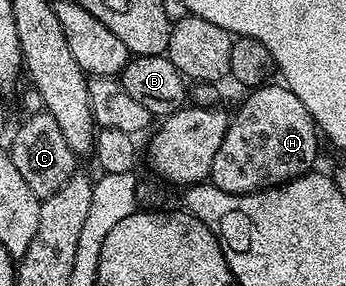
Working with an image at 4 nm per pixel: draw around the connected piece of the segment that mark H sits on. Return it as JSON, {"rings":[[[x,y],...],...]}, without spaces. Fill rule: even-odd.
{"rings":[[[268,82],[260,87],[252,88],[246,93],[243,105],[230,117],[225,138],[221,138],[221,147],[217,150],[217,158],[213,158],[213,170],[210,183],[216,184],[229,194],[249,194],[260,192],[262,188],[276,188],[278,184],[288,184],[298,176],[303,176],[316,167],[315,159],[319,156],[319,140],[321,133],[315,126],[315,119],[305,110],[301,98],[293,94],[279,82]]]}

